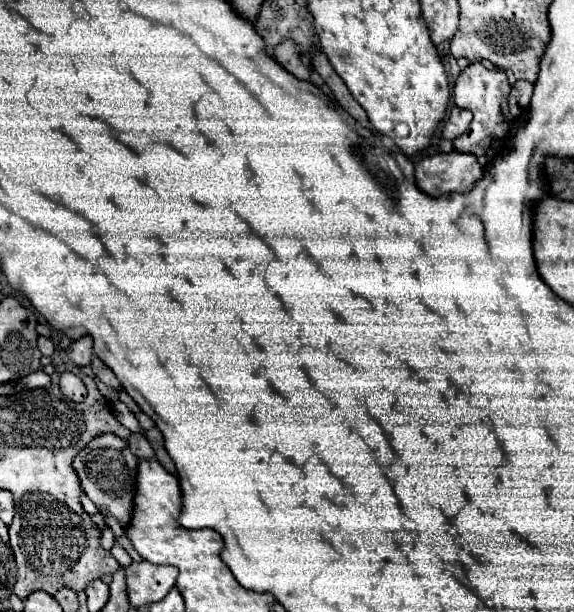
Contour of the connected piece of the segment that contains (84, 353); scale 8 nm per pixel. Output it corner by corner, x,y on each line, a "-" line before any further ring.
82,336
80,340
74,340
66,348
66,354
68,354
68,358
76,366
90,366
90,358
92,358
92,338
90,336

